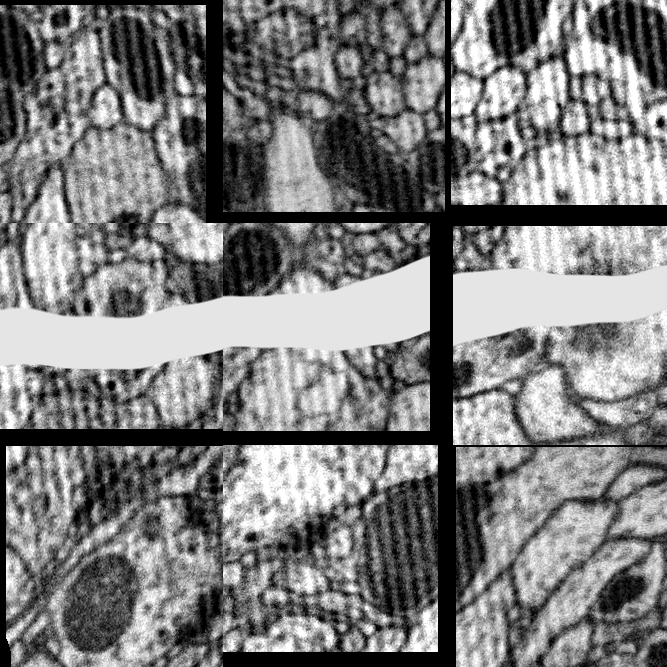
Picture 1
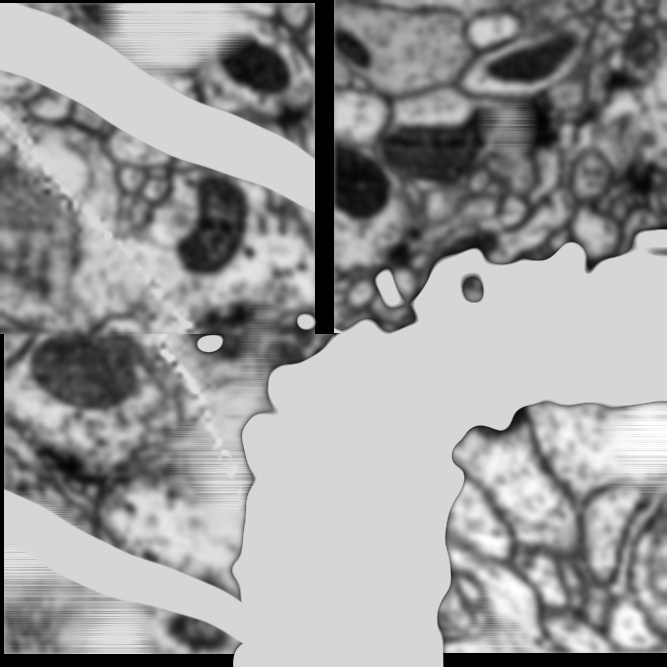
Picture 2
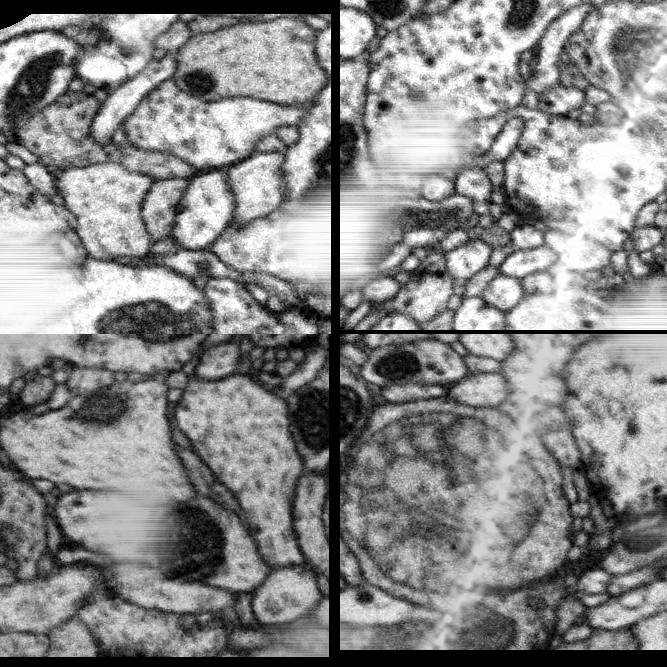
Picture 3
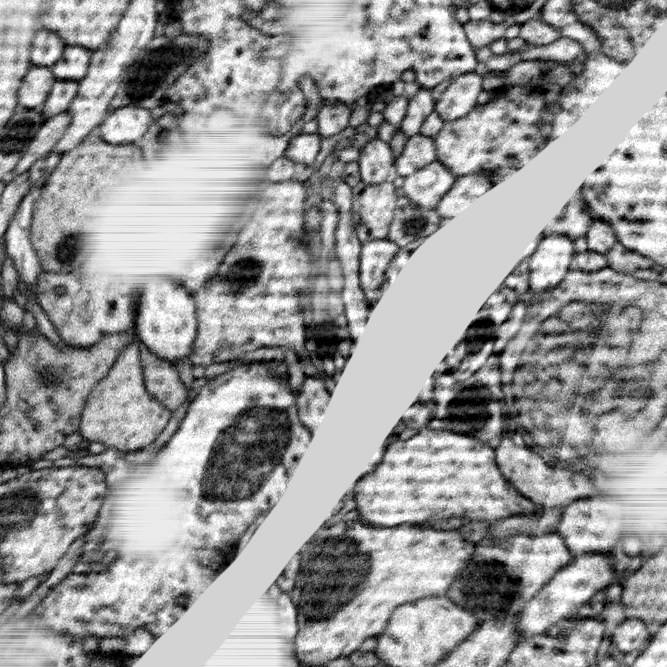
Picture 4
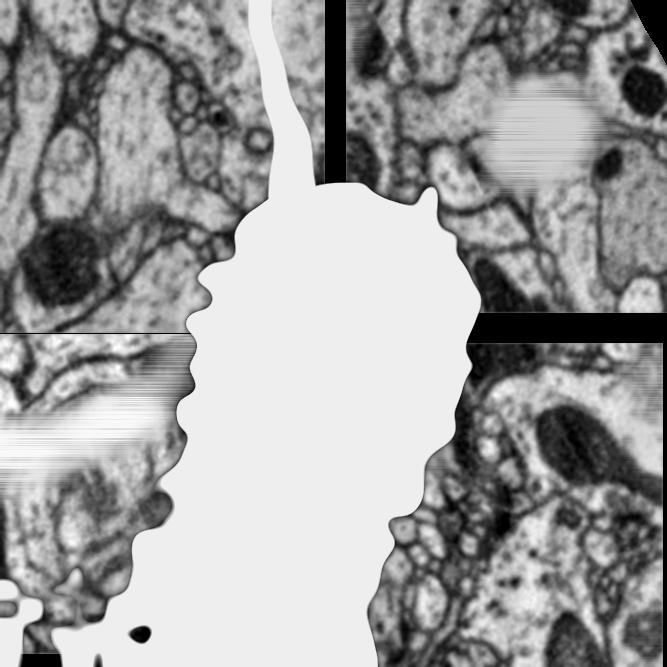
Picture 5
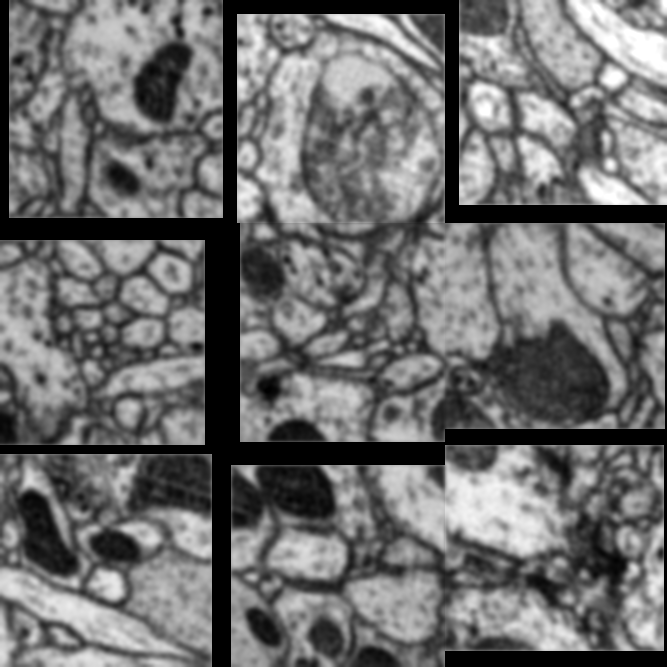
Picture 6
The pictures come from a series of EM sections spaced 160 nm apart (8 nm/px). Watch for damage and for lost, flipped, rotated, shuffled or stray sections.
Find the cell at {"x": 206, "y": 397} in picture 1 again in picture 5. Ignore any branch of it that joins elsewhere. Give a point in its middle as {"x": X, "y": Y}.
{"x": 480, "y": 103}

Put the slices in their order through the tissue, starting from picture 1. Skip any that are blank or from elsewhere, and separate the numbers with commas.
1, 2, 6, 4, 3, 5

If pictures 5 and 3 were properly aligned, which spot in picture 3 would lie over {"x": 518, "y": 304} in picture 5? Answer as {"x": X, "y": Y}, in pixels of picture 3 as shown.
{"x": 313, "y": 183}

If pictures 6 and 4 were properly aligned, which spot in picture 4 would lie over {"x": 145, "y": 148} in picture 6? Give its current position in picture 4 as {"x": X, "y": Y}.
{"x": 545, "y": 133}

